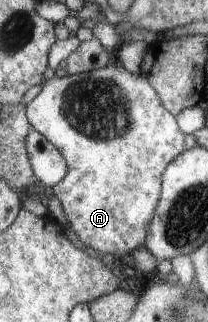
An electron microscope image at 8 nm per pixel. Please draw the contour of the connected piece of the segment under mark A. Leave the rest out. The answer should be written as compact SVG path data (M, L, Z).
M111 60L108 65L87 73L67 74L62 78L51 78L35 98L28 98L27 115L31 119L34 130L40 131L60 150L64 158L67 158L69 164L67 177L52 190L62 204L63 212L71 227L71 233L75 233L79 243L88 247L92 252L99 252L102 255L113 254L116 258L124 256L124 254L132 254L140 247L144 247L147 241L148 228L150 228L152 219L155 217L155 210L163 193L164 173L167 172L168 165L186 150L186 133L183 131L183 127L179 125L177 116L164 106L159 91L156 90L155 86L152 86L151 81L143 74L134 74L118 61Z

